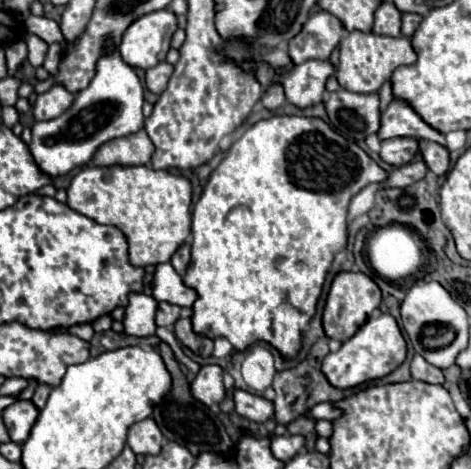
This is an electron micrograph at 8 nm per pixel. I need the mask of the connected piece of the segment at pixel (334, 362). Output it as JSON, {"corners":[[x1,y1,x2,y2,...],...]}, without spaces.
{"corners":[[379,314,369,318,353,338,349,338,337,352,329,352,323,360,323,374,331,382,331,386,339,390,347,388,357,388,365,382,383,378,391,374,397,366,403,364,405,360,405,338,391,314]]}

